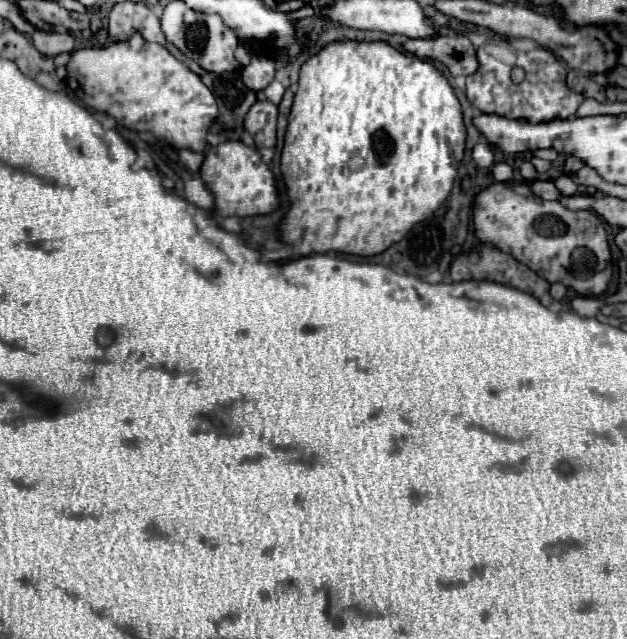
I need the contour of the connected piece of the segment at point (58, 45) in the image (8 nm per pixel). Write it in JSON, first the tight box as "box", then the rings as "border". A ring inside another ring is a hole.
{"box":[33,30,75,56],"border":[[[35,30],[33,44],[41,54],[55,56],[61,52],[71,52],[75,48],[75,38],[69,32],[55,34],[55,32],[45,32],[45,30]]]}

